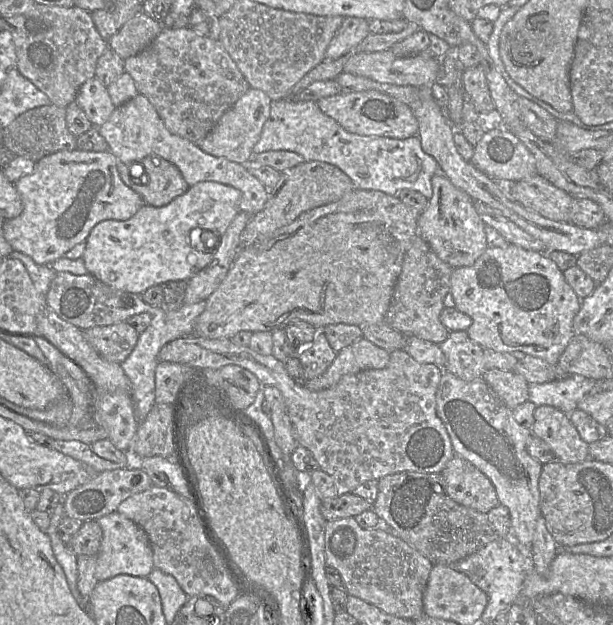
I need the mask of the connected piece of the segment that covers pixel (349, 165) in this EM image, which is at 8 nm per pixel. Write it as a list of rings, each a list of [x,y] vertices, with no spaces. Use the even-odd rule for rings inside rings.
[[[295,97],[272,101],[269,118],[253,147],[254,154],[276,150],[295,152],[305,161],[332,164],[341,169],[357,189],[376,190],[393,196],[403,189],[411,189],[430,199],[431,179],[439,172],[438,163],[422,150],[417,135],[408,139],[394,139],[350,133],[324,114],[316,102],[298,101]]]

